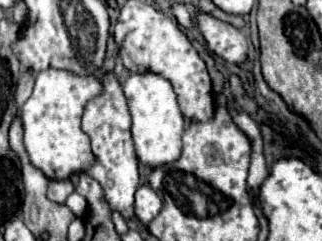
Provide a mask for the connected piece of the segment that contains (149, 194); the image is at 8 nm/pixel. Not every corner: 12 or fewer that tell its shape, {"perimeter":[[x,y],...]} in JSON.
{"perimeter":[[151,186],[135,192],[135,216],[151,222],[161,198]]}

